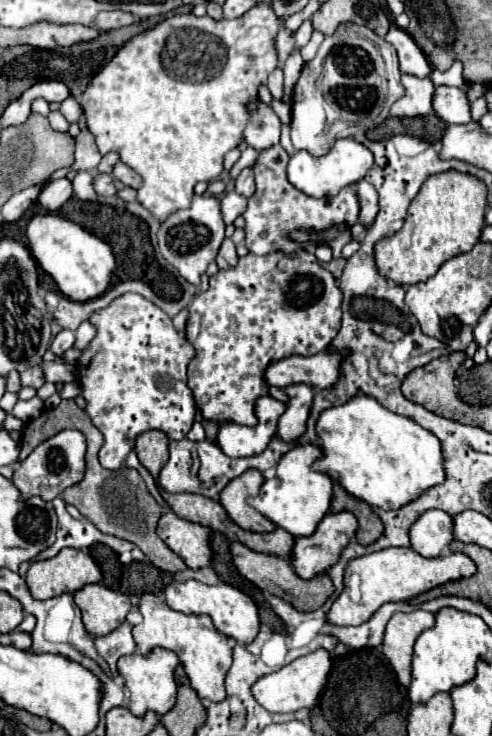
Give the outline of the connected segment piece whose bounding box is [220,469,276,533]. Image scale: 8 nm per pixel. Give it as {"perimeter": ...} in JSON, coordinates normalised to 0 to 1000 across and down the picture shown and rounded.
{"perimeter":[[[504,637],[500,643],[467,654],[447,670],[447,683],[455,686],[467,705],[492,719],[520,721],[520,724],[545,724],[561,719],[561,713],[549,705],[528,700],[504,683],[504,678],[528,667],[533,656],[537,656],[537,645],[524,637]]]}

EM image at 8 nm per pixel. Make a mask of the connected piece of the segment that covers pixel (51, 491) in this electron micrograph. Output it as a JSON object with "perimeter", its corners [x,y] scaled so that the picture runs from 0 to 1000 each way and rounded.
{"perimeter":[[[130,583],[114,588],[110,594],[93,596],[81,602],[57,624],[41,629],[41,635],[28,640],[24,656],[37,662],[49,678],[61,678],[77,673],[89,681],[106,681],[118,675],[134,662],[154,659],[171,648],[171,615],[175,615],[175,594],[163,586],[150,583]]]}

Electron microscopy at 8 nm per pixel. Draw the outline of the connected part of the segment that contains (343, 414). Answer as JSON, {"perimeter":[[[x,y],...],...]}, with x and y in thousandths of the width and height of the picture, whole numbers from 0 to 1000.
{"perimeter":[[[724,537],[707,548],[663,556],[642,577],[659,621],[634,637],[687,654],[711,673],[760,692],[813,692],[862,667],[902,656],[898,602],[846,572],[805,564],[764,542]]]}

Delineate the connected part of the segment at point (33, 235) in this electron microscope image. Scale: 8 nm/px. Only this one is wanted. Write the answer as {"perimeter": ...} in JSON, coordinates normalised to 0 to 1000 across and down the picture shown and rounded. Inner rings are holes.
{"perimeter":[[[110,289],[69,292],[53,308],[53,322],[73,357],[114,382],[118,393],[138,406],[167,412],[195,406],[195,401],[207,401],[220,393],[236,365],[232,341],[224,330],[187,319],[167,306]]]}

